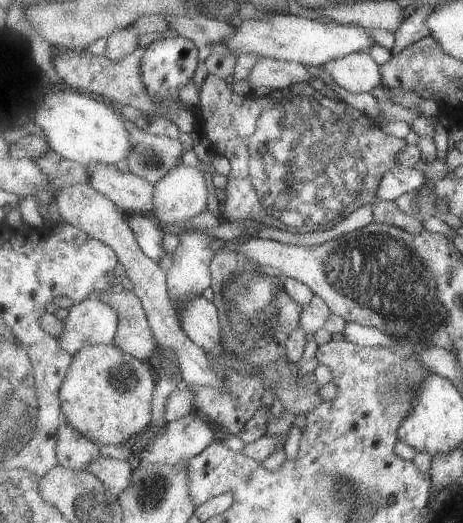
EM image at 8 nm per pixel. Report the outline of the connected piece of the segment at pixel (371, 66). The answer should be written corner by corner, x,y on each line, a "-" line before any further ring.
363,50
326,61
322,69
342,89
352,93
363,93
383,85
384,75
380,71
380,66
367,50

